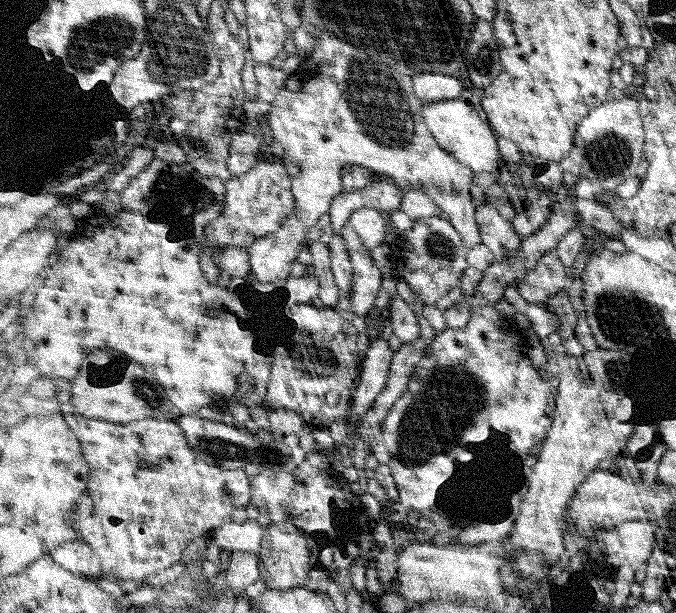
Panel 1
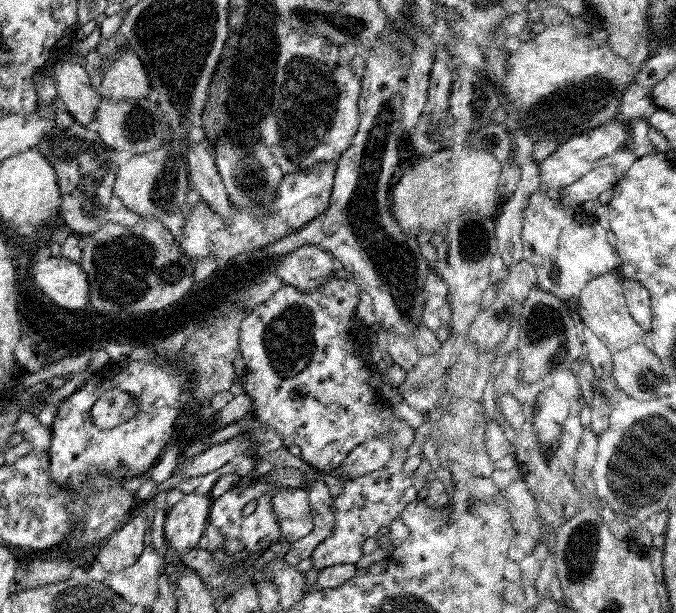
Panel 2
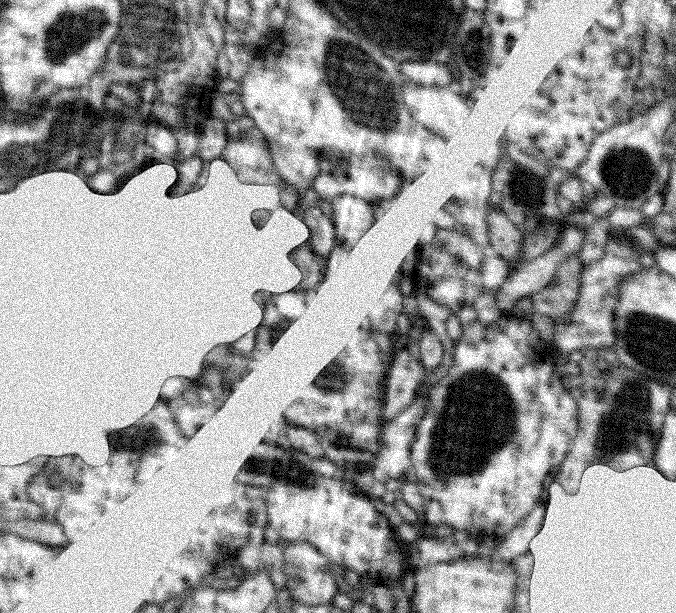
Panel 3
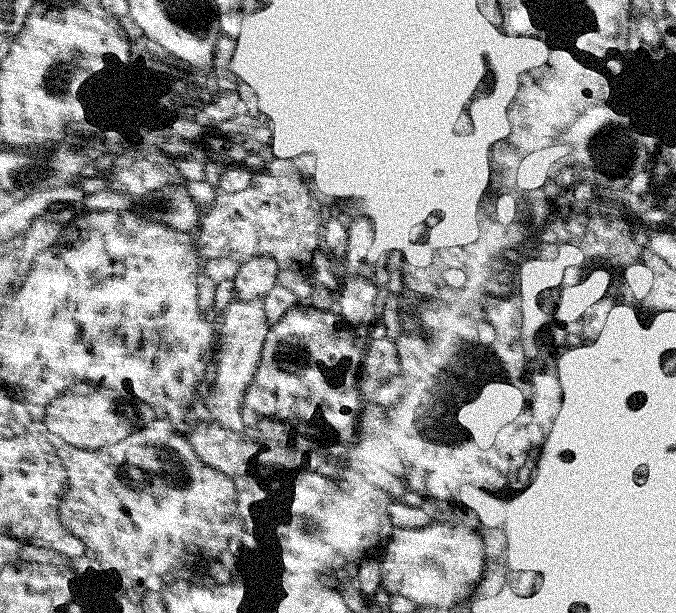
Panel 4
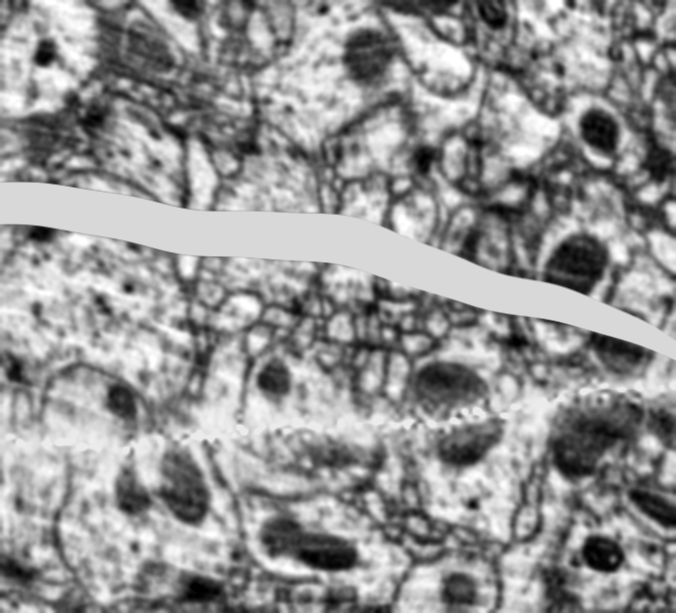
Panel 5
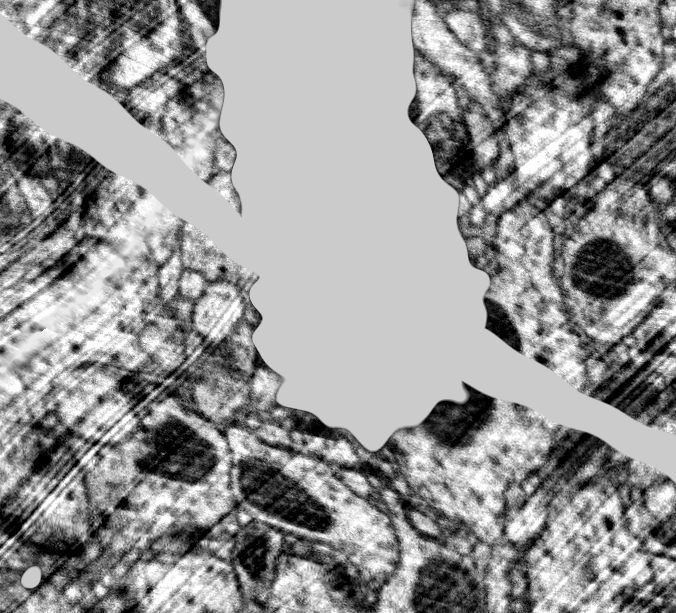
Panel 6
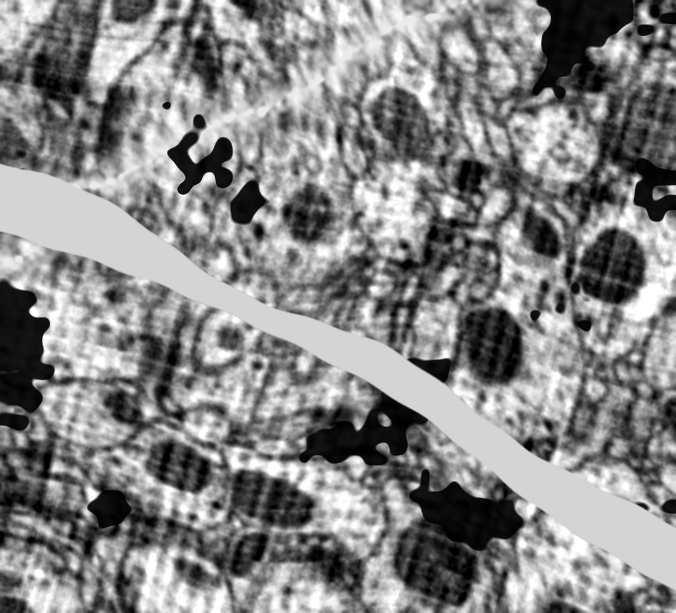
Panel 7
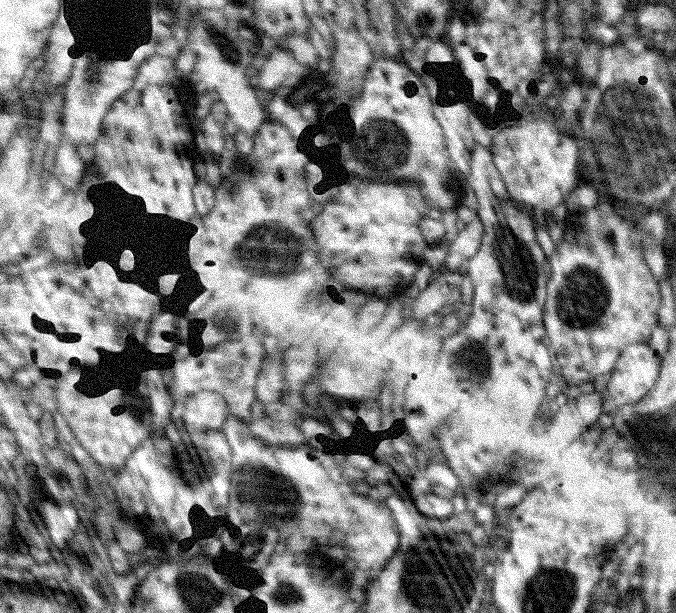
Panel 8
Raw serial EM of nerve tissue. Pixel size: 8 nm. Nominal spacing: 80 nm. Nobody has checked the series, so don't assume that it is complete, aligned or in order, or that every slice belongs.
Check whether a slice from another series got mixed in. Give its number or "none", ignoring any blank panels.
2

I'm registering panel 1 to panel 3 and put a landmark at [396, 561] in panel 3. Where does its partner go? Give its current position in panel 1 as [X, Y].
[371, 541]

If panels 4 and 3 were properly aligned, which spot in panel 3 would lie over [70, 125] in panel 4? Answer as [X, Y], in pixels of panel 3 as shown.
[63, 100]

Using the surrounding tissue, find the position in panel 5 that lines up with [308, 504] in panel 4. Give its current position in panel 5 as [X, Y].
[325, 530]

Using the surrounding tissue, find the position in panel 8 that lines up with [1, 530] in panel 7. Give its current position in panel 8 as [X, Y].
[29, 579]

